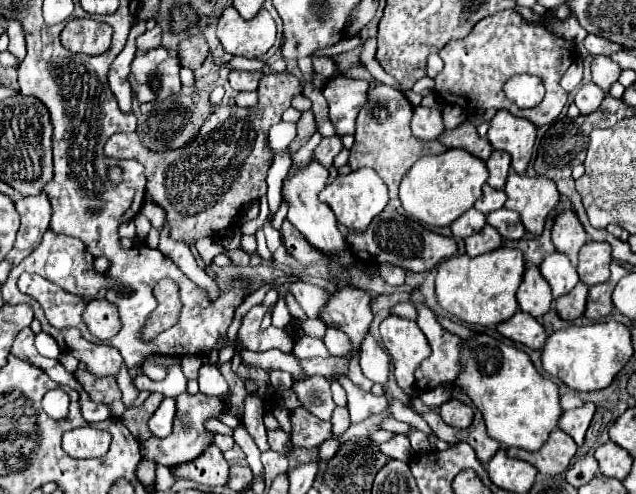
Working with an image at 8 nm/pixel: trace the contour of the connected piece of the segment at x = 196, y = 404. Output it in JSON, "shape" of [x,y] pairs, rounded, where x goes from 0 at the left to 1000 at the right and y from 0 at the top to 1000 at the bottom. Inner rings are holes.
{"shape":[[[286,796],[283,804],[277,804],[280,832],[277,832],[277,856],[274,856],[270,881],[261,889],[239,885],[233,893],[223,893],[220,897],[223,925],[233,933],[242,933],[248,941],[261,941],[261,945],[277,945],[277,941],[308,929],[308,921],[314,921],[314,913],[321,913],[321,905],[327,897],[333,897],[333,889],[336,889],[336,881],[321,868],[321,852],[349,836],[355,824],[355,808],[358,804],[324,804],[318,796],[308,796],[308,800]]]}

